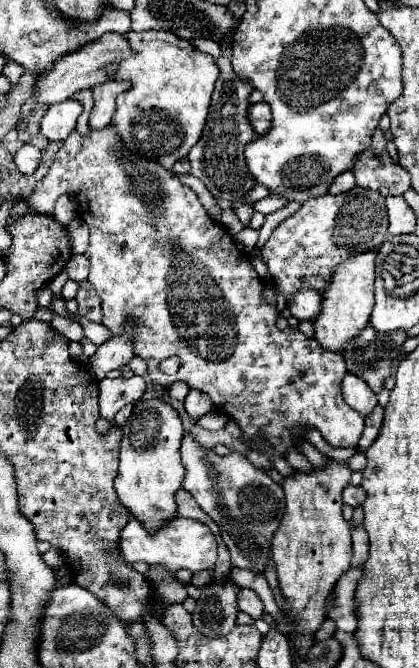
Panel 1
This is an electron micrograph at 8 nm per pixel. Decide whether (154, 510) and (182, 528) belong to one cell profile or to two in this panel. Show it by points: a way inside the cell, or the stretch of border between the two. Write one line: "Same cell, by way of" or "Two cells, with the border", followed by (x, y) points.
Two cells, with the border (132, 517), (140, 520), (144, 527), (153, 533), (156, 529), (160, 528), (160, 525), (178, 515)

